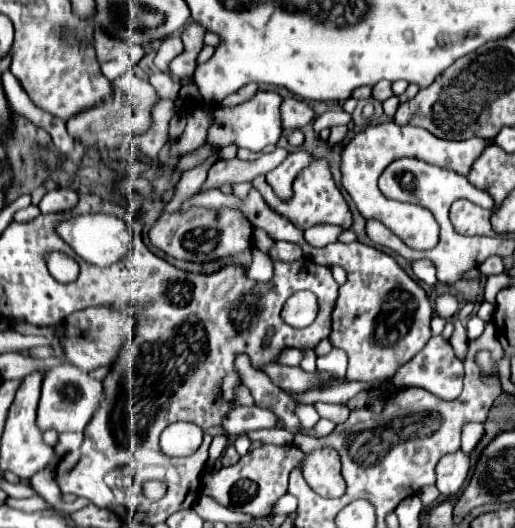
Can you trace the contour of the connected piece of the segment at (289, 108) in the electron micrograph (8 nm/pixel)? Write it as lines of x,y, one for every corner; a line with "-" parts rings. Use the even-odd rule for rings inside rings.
283,99
281,103
281,121
283,121
283,131
293,131
293,129
301,129
305,127
311,119
315,117
313,109
299,101
299,99

